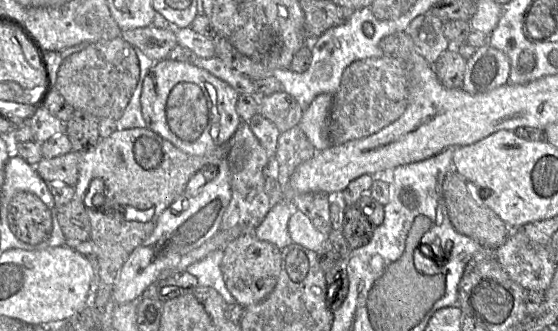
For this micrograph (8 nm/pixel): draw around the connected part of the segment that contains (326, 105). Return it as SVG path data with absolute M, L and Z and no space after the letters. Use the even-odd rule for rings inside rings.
M328 93L317 95L308 108L303 111L298 124L317 151L334 145L330 142L328 132L328 116L333 99L334 95Z

